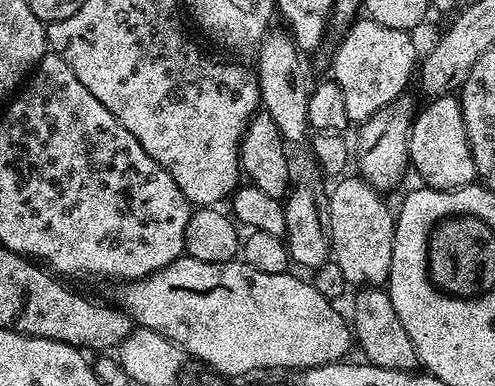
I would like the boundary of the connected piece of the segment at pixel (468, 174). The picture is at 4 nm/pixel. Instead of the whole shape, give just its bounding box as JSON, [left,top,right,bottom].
[409,94,477,191]

